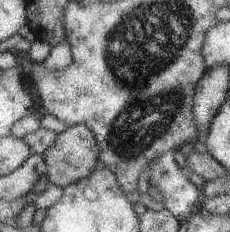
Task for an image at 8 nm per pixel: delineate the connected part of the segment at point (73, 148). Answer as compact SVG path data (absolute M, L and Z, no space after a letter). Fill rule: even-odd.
M77 124L70 126L67 130L60 133L58 142L46 153L45 157L48 161L48 179L55 185L59 185L66 189L76 183L82 181L83 178L90 178L91 175L98 170L101 165L101 157L103 149L100 146L98 135L87 124Z

